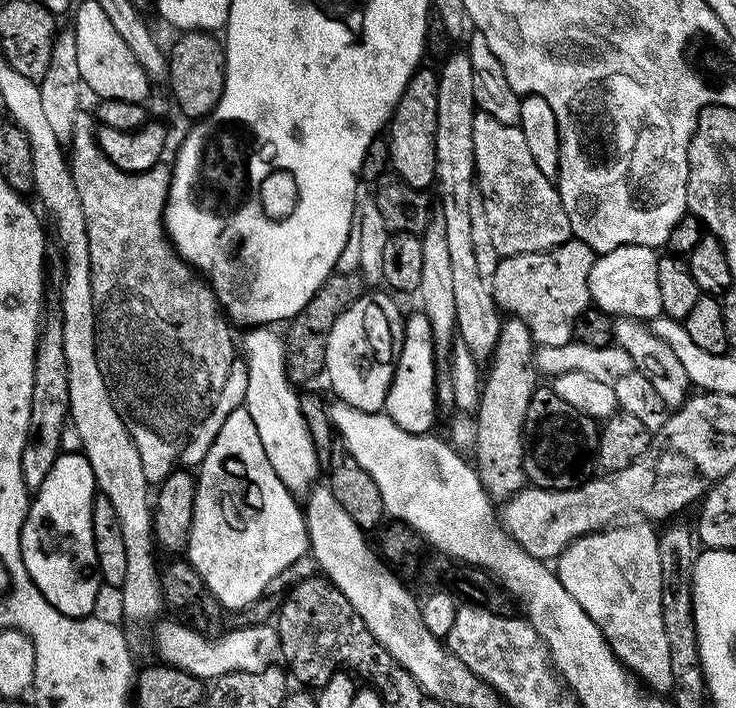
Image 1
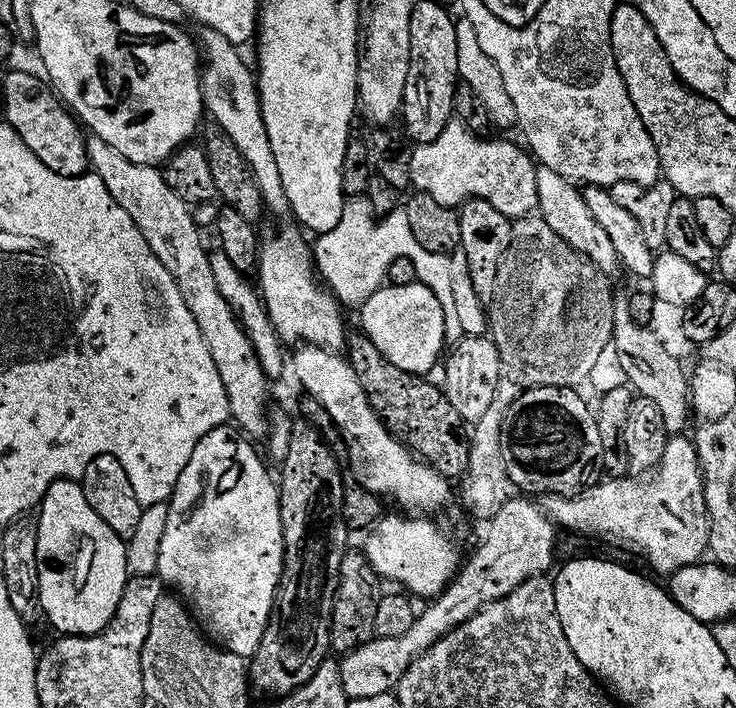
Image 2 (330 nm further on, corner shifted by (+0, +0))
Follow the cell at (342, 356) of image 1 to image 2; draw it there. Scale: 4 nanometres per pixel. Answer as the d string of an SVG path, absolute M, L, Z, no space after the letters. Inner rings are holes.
M419 282L381 286L359 305L363 335L398 370L428 374L446 345L446 308L440 305L439 298L429 285Z

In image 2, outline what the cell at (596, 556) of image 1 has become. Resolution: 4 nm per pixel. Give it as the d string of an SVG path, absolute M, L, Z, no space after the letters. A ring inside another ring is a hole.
M684 434L667 437L664 453L661 456L659 453L654 467L648 470L653 472L604 478L601 484L589 483L574 496L549 495L548 515L561 529L573 528L588 536L601 536L637 552L656 572L671 574L701 563L700 555L708 552L708 507L700 458L695 443L686 437Z

